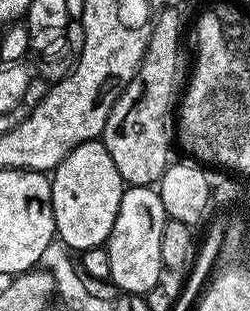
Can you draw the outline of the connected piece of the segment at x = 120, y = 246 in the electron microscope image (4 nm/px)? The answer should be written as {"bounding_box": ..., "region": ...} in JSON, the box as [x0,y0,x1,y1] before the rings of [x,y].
{"bounding_box":[105,186,167,295],"region":[[[128,186],[117,209],[117,221],[105,244],[109,253],[110,281],[120,292],[129,295],[147,294],[161,283],[165,272],[161,261],[161,233],[165,233],[167,210],[161,205],[161,197],[154,186]]]}

